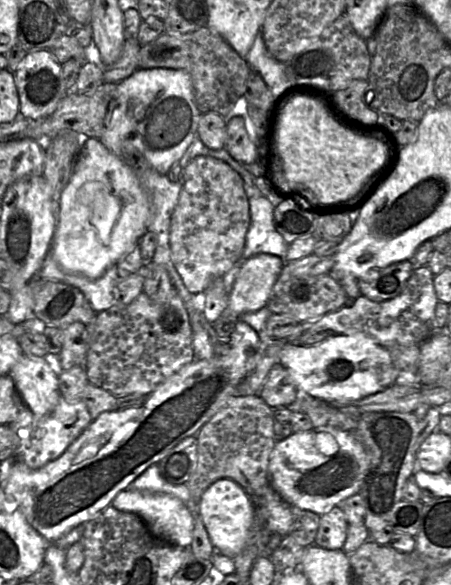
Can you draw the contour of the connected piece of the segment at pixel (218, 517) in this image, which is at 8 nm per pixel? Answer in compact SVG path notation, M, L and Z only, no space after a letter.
M221 478L212 483L197 503L197 510L216 552L234 558L247 545L256 524L252 498L237 482Z

